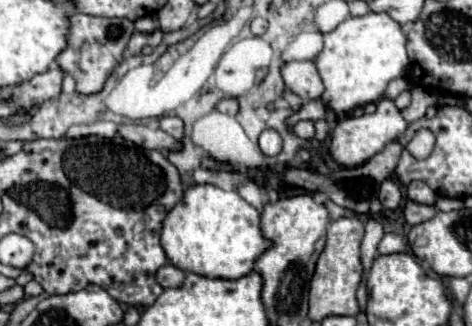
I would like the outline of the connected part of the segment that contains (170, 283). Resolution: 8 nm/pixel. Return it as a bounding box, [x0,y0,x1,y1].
[156,263,184,287]

